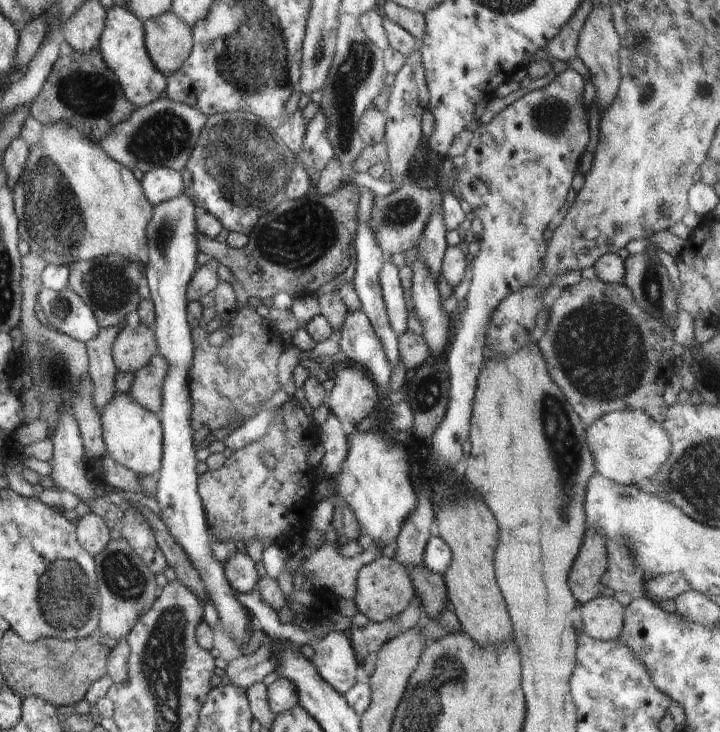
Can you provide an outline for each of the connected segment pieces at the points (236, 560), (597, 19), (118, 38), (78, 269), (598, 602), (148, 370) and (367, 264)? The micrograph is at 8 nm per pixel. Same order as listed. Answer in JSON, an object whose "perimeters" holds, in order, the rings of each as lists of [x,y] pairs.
{"perimeters":[[[[240,551],[232,553],[228,560],[222,562],[222,568],[228,584],[231,584],[234,590],[248,593],[257,588],[260,577],[254,561],[248,554]]],[[[594,6],[587,16],[586,22],[580,31],[576,56],[584,62],[586,68],[590,70],[592,84],[596,88],[595,99],[598,102],[600,113],[604,112],[616,98],[616,92],[621,82],[621,72],[619,64],[620,40],[614,28],[612,12],[608,12],[608,6]]],[[[113,6],[106,10],[105,27],[100,37],[100,50],[108,68],[116,74],[121,90],[136,107],[143,107],[165,95],[167,80],[160,70],[152,64],[144,44],[145,30],[143,21],[128,9]]],[[[108,254],[94,260],[76,260],[68,266],[69,281],[67,286],[92,309],[100,328],[118,326],[130,312],[137,310],[141,297],[138,294],[139,283],[144,279],[143,264],[136,260],[130,262],[122,256]]],[[[598,596],[581,605],[582,630],[596,640],[616,640],[623,629],[625,609],[612,596]]],[[[157,352],[146,366],[134,373],[129,396],[146,410],[159,414],[162,406],[162,386],[164,386],[162,382],[168,370],[170,368],[166,358]]],[[[361,188],[361,197],[358,205],[358,236],[354,241],[354,248],[356,248],[356,270],[354,275],[354,288],[360,297],[362,303],[362,310],[368,316],[370,324],[382,344],[384,354],[390,362],[390,370],[394,372],[396,366],[400,366],[401,358],[399,353],[399,344],[394,329],[390,326],[388,320],[386,305],[384,304],[383,292],[380,286],[380,270],[382,270],[382,263],[384,261],[384,253],[380,250],[378,242],[376,242],[375,232],[368,226],[368,220],[372,216],[372,208],[374,208],[374,196],[368,192],[366,188]]]]}

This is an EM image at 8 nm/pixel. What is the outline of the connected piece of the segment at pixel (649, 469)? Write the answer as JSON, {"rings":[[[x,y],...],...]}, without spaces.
{"rings":[[[630,409],[601,416],[586,427],[584,438],[591,450],[596,471],[604,478],[623,485],[650,480],[672,452],[672,444],[663,424],[644,412]]]}

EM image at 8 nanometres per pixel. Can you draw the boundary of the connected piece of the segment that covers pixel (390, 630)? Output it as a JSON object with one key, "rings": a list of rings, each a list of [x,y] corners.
{"rings":[[[418,596],[410,603],[410,606],[400,612],[396,618],[390,620],[372,622],[362,613],[357,613],[351,619],[348,635],[353,646],[358,666],[364,664],[365,658],[374,652],[378,652],[386,642],[400,636],[409,628],[420,624],[424,617],[422,605]]]}

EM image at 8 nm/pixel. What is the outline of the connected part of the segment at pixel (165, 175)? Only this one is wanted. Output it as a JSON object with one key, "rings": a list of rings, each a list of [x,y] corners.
{"rings":[[[166,167],[144,173],[141,185],[153,207],[180,196],[184,189],[181,172]]]}

